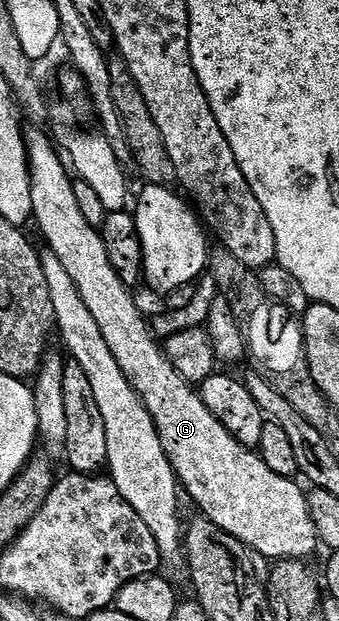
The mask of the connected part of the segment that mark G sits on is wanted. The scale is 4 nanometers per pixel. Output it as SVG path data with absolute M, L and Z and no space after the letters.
M33 127L28 130L27 144L29 146L29 174L31 175L31 207L33 208L33 221L45 239L48 252L63 263L67 275L75 282L83 304L91 310L95 324L103 334L107 347L111 347L111 355L115 355L115 363L123 367L123 375L131 383L131 387L143 399L151 419L155 423L157 433L165 448L167 459L173 464L173 471L182 490L189 492L189 497L198 505L200 512L211 523L215 523L227 535L239 539L245 544L246 549L256 556L266 559L309 559L312 553L319 549L315 523L311 519L309 499L306 490L300 489L292 477L275 475L267 463L263 463L261 454L243 447L241 443L229 434L227 427L207 411L200 392L189 384L179 371L167 359L162 342L155 336L150 322L145 321L137 301L133 298L134 290L123 283L121 276L115 271L111 263L109 245L105 242L101 229L91 227L87 223L83 211L79 211L79 202L75 199L73 190L74 178L67 168L66 162L61 162L59 154L53 150L49 137L40 128Z

